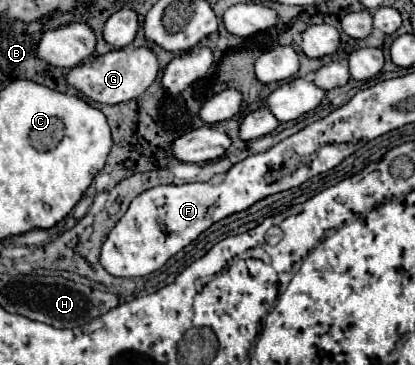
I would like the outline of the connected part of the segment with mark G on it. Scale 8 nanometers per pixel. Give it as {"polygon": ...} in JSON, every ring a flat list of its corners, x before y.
{"polygon":[[125,46,111,50,105,56,89,58,87,62,75,66,67,76,67,82,95,102,119,104,143,94,155,82,157,74,159,74,159,60,151,48]]}

